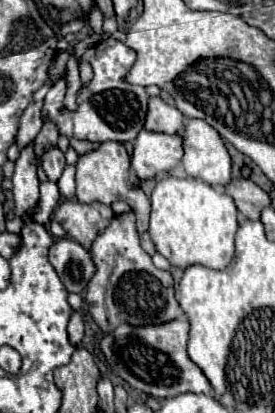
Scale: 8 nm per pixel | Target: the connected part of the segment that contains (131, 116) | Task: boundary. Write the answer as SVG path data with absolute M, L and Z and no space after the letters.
M109 37L102 40L93 48L89 48L83 58L93 66L93 80L87 88L83 88L77 94L77 104L79 108L75 112L69 112L63 106L63 96L65 96L65 80L59 80L55 86L49 88L45 96L45 106L43 106L43 116L51 118L57 122L59 132L65 136L75 136L81 140L89 142L105 142L105 140L117 140L117 142L131 142L143 130L145 114L147 114L147 90L143 86L133 86L129 84L127 70L135 64L135 52L125 46L123 42L117 42L115 38Z

